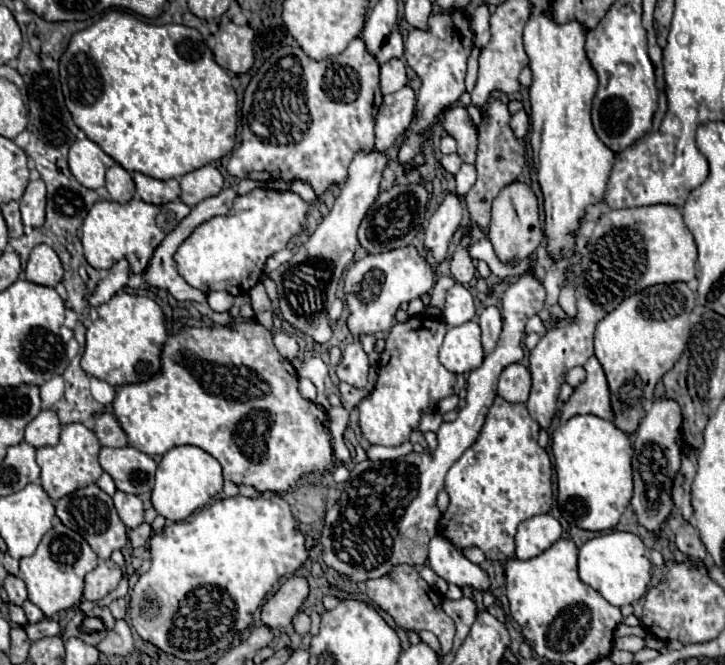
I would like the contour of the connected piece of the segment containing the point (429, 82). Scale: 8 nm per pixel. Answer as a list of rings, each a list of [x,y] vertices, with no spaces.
[[[442,12],[436,16],[430,16],[430,30],[412,30],[408,34],[408,40],[404,44],[404,58],[408,66],[420,76],[422,86],[418,92],[418,104],[416,104],[416,118],[410,124],[410,130],[406,130],[404,140],[400,142],[400,150],[396,156],[396,162],[400,166],[418,168],[424,164],[422,146],[426,144],[430,136],[432,124],[438,122],[442,110],[446,110],[450,104],[458,102],[460,94],[464,92],[464,78],[466,78],[466,60],[472,50],[472,30],[470,20],[464,12]]]

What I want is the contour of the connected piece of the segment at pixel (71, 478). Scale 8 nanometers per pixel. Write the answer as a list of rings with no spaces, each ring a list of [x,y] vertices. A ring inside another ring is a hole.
[[[66,424],[60,432],[60,442],[56,446],[46,446],[36,450],[38,466],[42,470],[42,488],[52,500],[58,500],[82,486],[94,484],[102,468],[98,466],[98,450],[100,442],[92,430],[88,430],[84,424]]]

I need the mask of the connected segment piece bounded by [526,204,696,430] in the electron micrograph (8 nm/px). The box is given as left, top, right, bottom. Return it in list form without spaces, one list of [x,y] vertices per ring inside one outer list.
[[[654,204],[630,210],[610,210],[602,214],[596,220],[596,228],[580,260],[580,298],[576,302],[576,322],[570,318],[560,320],[556,328],[548,330],[538,346],[530,352],[532,392],[526,406],[540,428],[548,430],[552,424],[566,372],[574,366],[584,366],[586,360],[594,354],[594,328],[606,314],[610,314],[610,310],[646,286],[688,282],[694,276],[696,244],[690,230],[684,226],[680,208],[672,204]]]

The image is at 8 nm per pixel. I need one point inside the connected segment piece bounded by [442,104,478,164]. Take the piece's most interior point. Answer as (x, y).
(457, 121)

